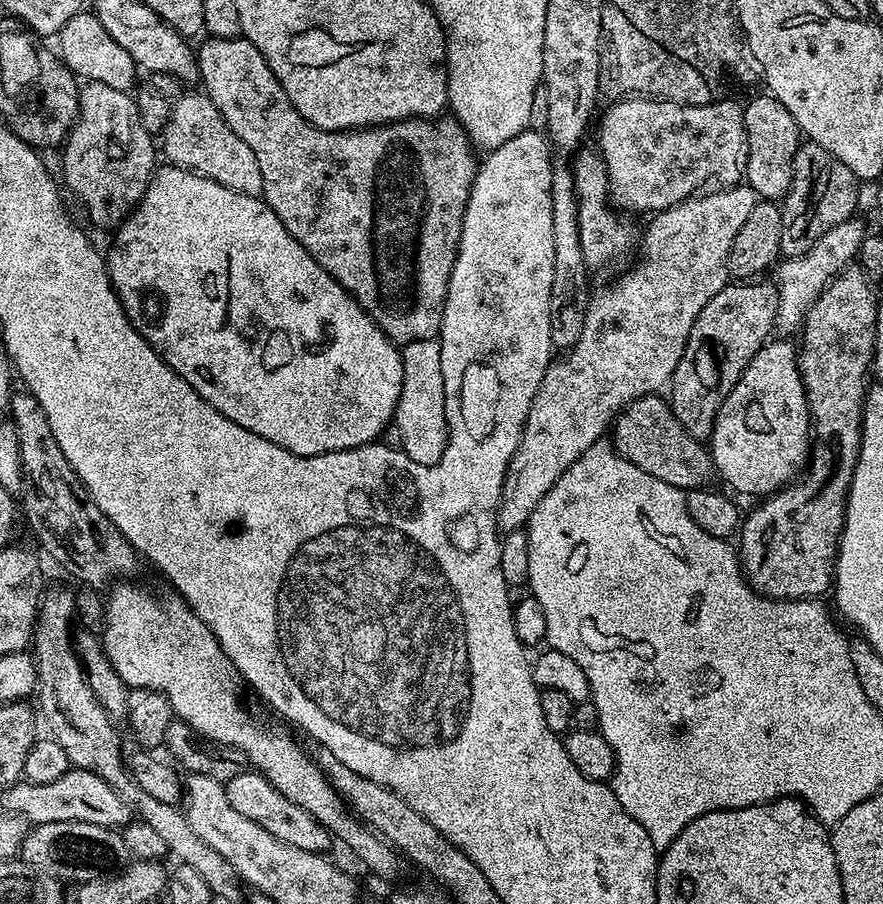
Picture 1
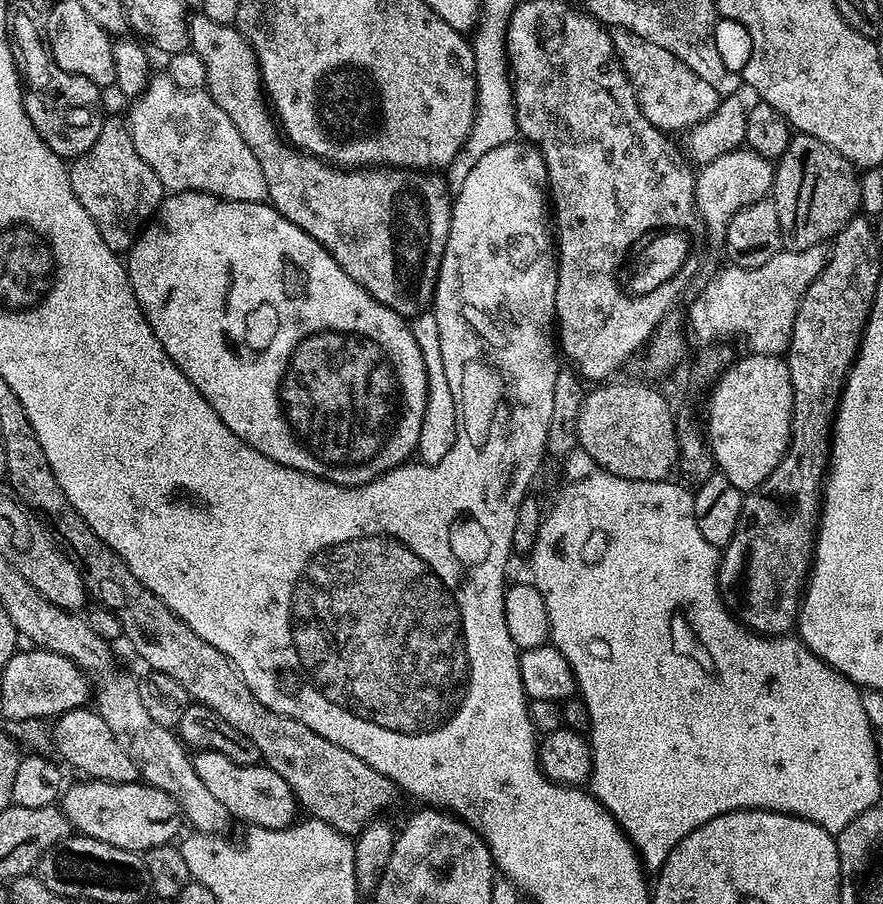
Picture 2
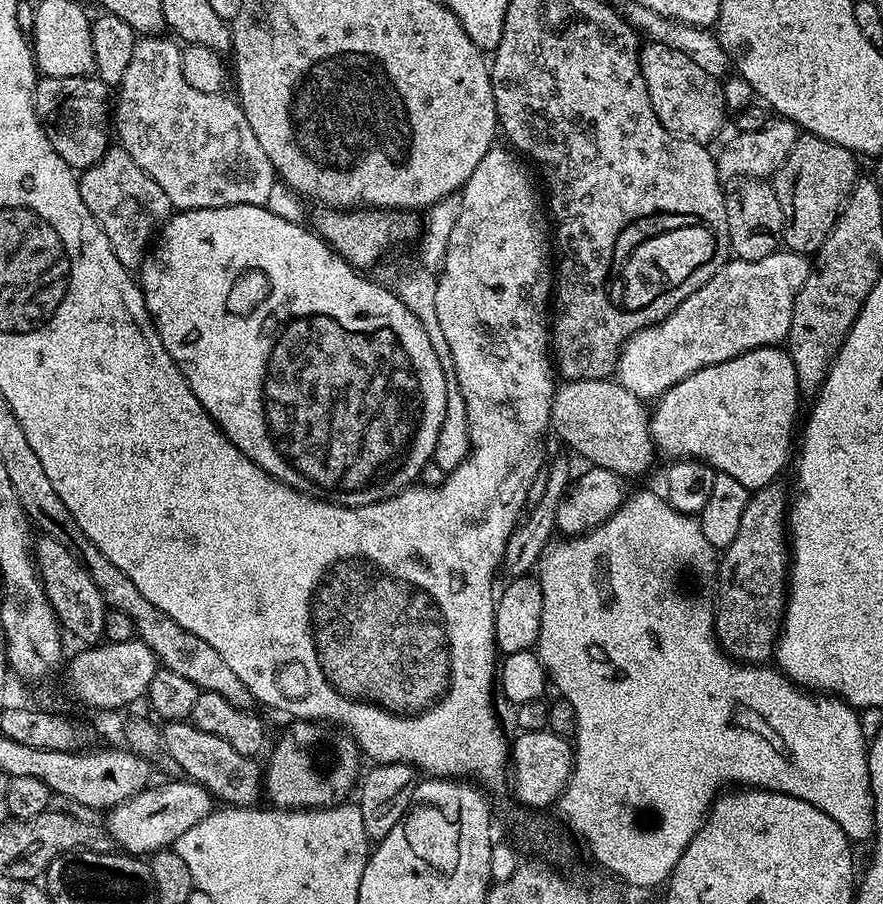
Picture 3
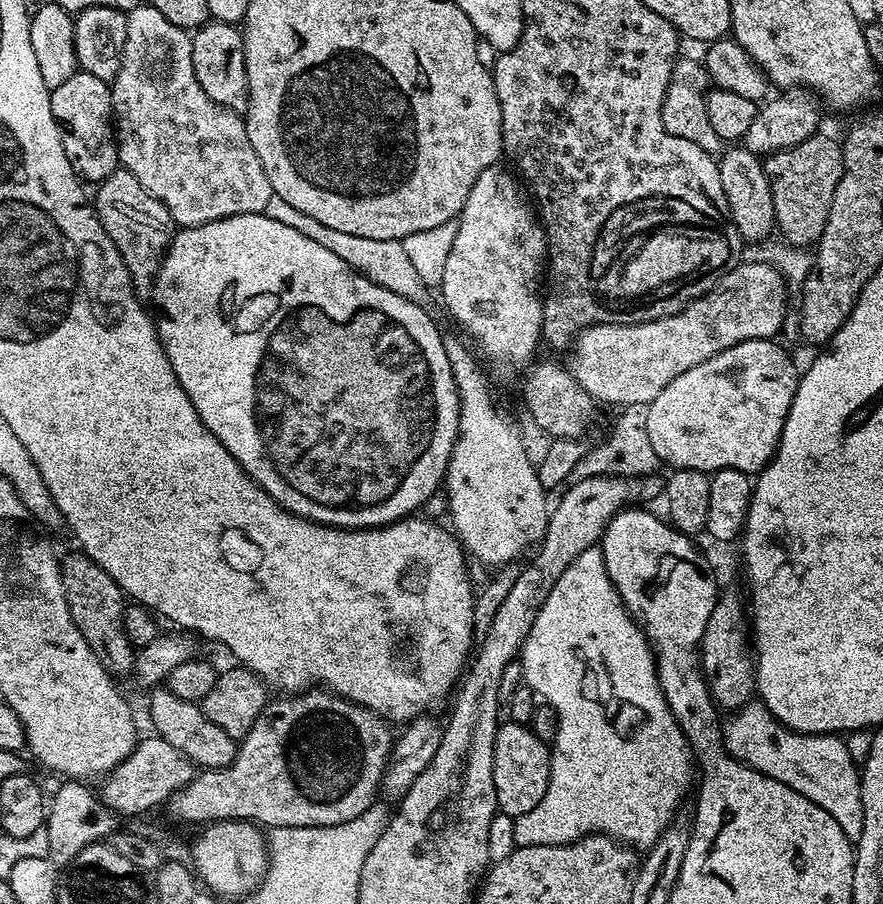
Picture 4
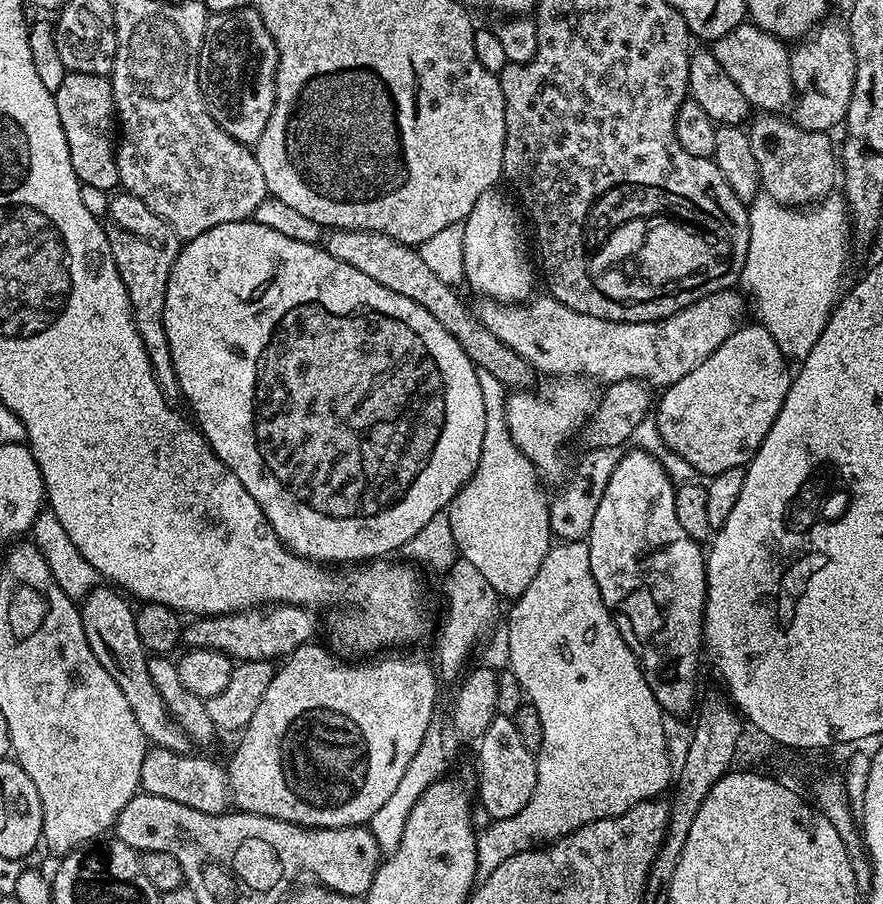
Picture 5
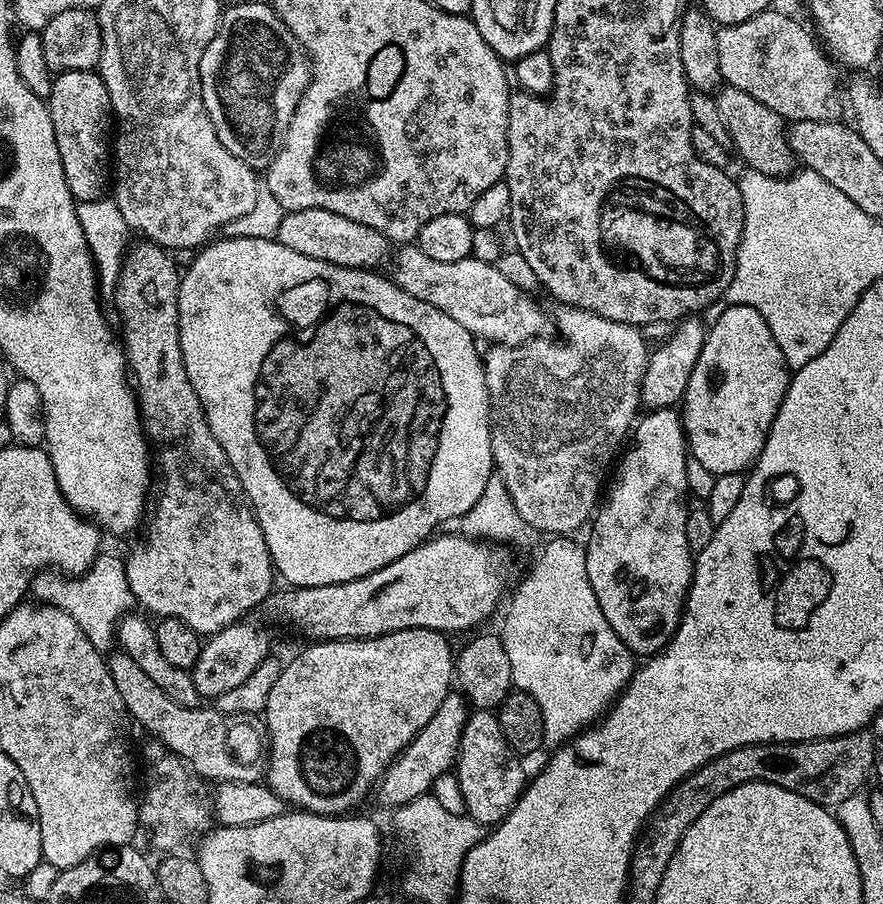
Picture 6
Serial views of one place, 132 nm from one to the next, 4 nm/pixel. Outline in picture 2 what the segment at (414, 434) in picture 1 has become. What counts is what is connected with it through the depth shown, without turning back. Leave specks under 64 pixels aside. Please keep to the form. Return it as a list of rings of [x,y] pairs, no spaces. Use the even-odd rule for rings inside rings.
[[[425,310],[415,317],[410,324],[414,334],[414,342],[418,342],[418,350],[422,350],[422,362],[426,366],[428,393],[426,394],[426,410],[422,418],[422,430],[418,434],[416,452],[425,464],[437,464],[450,454],[450,446],[454,446],[456,437],[456,407],[450,394],[450,382],[446,382],[446,366],[442,362],[442,338],[438,334],[438,322],[431,311]]]

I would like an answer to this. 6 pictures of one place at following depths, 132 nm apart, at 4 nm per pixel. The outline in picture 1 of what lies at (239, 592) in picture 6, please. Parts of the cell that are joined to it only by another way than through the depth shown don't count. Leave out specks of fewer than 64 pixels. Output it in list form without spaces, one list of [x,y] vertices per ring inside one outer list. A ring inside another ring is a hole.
[[[87,81],[80,89],[80,113],[68,131],[68,139],[62,145],[64,151],[64,180],[72,191],[72,196],[84,207],[88,220],[96,228],[115,230],[140,203],[144,192],[152,181],[152,173],[158,167],[158,148],[152,145],[153,133],[142,126],[135,99],[122,90],[102,86],[102,82]]]

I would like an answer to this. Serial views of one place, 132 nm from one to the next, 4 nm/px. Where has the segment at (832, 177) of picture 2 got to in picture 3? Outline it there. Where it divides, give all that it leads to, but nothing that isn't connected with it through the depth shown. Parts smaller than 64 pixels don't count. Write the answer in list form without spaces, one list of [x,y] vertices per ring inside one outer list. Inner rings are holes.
[[[801,135],[790,150],[786,162],[774,173],[774,187],[784,215],[783,247],[789,252],[815,254],[819,252],[834,222],[840,216],[844,202],[856,185],[857,153],[817,136]]]

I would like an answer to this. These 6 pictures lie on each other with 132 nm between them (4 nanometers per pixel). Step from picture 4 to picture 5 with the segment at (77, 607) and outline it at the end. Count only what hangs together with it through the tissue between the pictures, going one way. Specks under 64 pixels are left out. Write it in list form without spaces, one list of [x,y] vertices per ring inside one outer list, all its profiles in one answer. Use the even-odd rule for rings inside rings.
[[[103,586],[93,588],[79,605],[82,626],[86,630],[86,642],[90,642],[94,658],[102,662],[106,674],[110,674],[110,678],[114,678],[114,683],[122,690],[122,695],[125,696],[130,711],[134,714],[134,722],[138,722],[149,745],[187,753],[190,747],[188,735],[172,721],[172,715],[162,702],[162,694],[158,694],[158,686],[150,682],[149,653],[145,652],[138,638],[133,605],[128,605],[123,600],[125,597],[115,587],[104,587],[108,588]]]

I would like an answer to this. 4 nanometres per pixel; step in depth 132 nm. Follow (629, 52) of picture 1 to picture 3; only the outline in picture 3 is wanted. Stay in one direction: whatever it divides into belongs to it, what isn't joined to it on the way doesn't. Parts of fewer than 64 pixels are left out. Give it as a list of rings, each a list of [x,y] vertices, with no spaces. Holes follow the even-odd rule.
[[[651,42],[645,43],[640,50],[640,69],[642,78],[646,78],[646,90],[650,94],[650,106],[654,106],[654,114],[670,134],[681,136],[687,140],[693,140],[699,144],[711,145],[715,138],[716,131],[724,124],[724,86],[717,77],[706,74],[702,66],[696,65],[682,50],[670,50],[670,46],[662,46]]]

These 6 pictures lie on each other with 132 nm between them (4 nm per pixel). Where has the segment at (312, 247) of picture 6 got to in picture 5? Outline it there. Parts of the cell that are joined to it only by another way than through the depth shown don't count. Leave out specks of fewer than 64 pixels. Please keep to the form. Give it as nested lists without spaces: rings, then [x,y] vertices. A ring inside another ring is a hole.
[[[338,228],[327,233],[322,247],[328,251],[338,262],[346,262],[346,266],[354,266],[354,270],[362,270],[374,282],[386,286],[386,290],[394,290],[394,294],[402,294],[402,298],[410,298],[410,302],[418,302],[466,350],[466,354],[476,365],[477,369],[494,374],[498,382],[504,384],[508,390],[528,390],[533,387],[532,376],[534,369],[532,365],[526,363],[520,355],[510,346],[506,346],[486,326],[482,326],[480,320],[460,301],[455,291],[457,289],[451,284],[442,282],[438,275],[426,266],[420,257],[419,251],[413,245],[403,244],[386,234],[377,232],[363,232],[362,230],[350,230],[349,228]],[[328,236],[328,241],[327,240]]]

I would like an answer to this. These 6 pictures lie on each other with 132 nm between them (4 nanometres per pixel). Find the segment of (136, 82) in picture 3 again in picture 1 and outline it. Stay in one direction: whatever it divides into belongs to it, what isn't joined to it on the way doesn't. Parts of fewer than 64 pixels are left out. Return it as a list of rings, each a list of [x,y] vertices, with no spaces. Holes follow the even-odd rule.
[[[185,94],[175,101],[172,113],[166,122],[162,133],[162,156],[169,165],[177,168],[188,168],[200,176],[210,178],[226,190],[234,190],[238,194],[263,197],[262,170],[258,170],[258,161],[254,159],[254,150],[226,126],[222,114],[210,102],[210,98],[203,94],[191,96]]]

